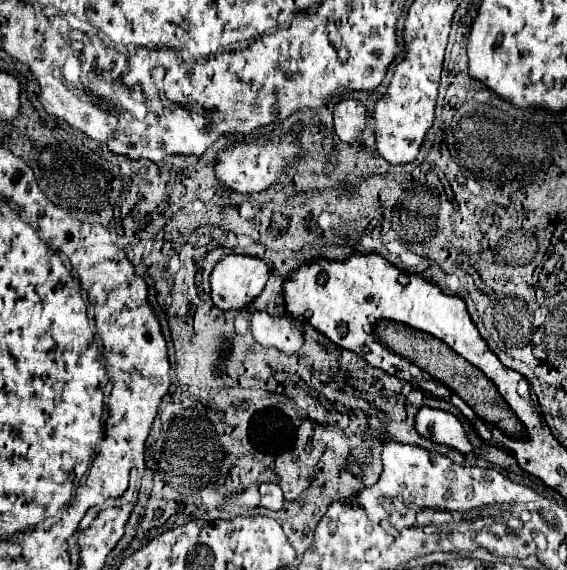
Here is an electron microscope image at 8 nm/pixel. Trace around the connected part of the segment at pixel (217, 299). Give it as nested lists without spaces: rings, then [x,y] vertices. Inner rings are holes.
[[[227,255],[211,273],[211,299],[223,311],[241,311],[263,291],[269,267],[259,257]]]

